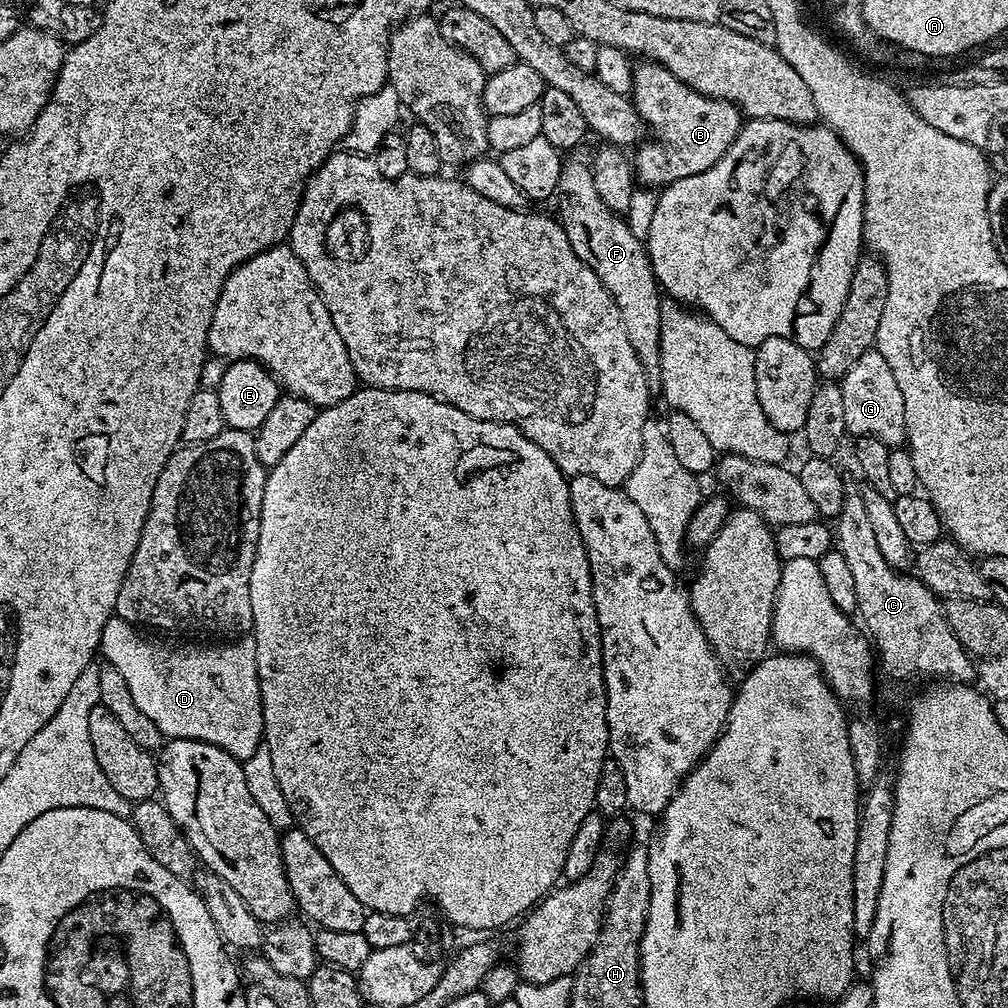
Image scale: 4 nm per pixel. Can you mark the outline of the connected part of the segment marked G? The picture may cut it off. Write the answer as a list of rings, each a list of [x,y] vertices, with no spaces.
[[[871,350],[862,354],[838,385],[846,426],[853,437],[869,436],[889,446],[900,446],[907,441],[906,402],[902,402],[902,390],[898,390],[894,370],[890,370],[880,352]]]

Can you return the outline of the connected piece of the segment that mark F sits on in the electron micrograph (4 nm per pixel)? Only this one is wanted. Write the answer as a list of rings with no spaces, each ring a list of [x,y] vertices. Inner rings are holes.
[[[565,159],[563,161],[558,189],[558,201],[560,200],[558,219],[564,228],[566,238],[570,238],[570,246],[574,246],[574,254],[578,254],[578,258],[582,258],[582,262],[586,262],[586,266],[590,266],[590,270],[594,270],[594,274],[598,274],[602,286],[606,286],[606,290],[614,298],[620,311],[622,326],[626,330],[626,338],[630,342],[630,346],[634,346],[634,354],[638,358],[638,362],[642,362],[644,372],[648,375],[649,389],[656,390],[661,387],[660,302],[662,292],[657,285],[645,241],[633,231],[631,223],[625,217],[623,220],[612,209],[614,207],[607,199],[599,196],[593,171],[593,165],[588,165],[584,160]]]

